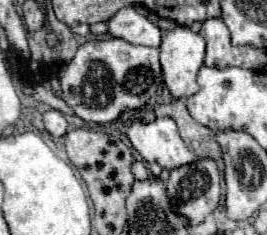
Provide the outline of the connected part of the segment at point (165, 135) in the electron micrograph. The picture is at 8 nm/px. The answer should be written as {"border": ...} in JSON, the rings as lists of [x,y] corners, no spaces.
{"border":[[[156,118],[150,124],[134,120],[128,126],[132,146],[148,162],[158,162],[166,170],[174,170],[196,162],[196,154],[182,142],[172,118]]]}

